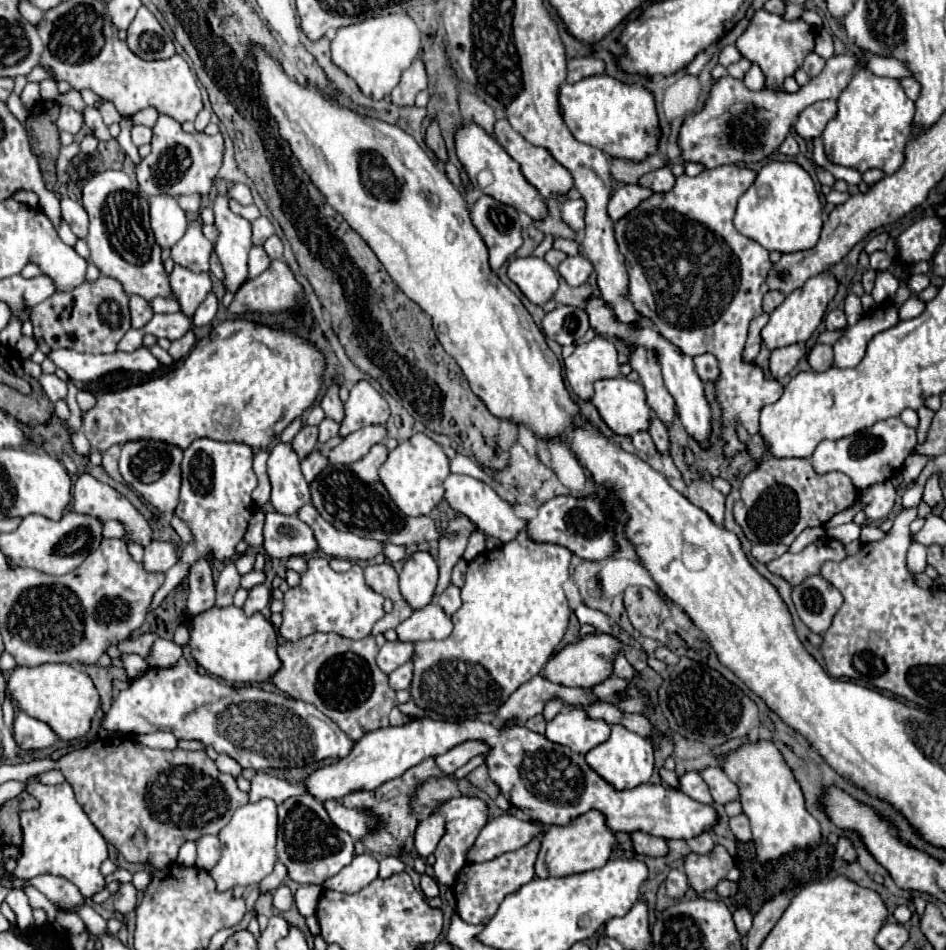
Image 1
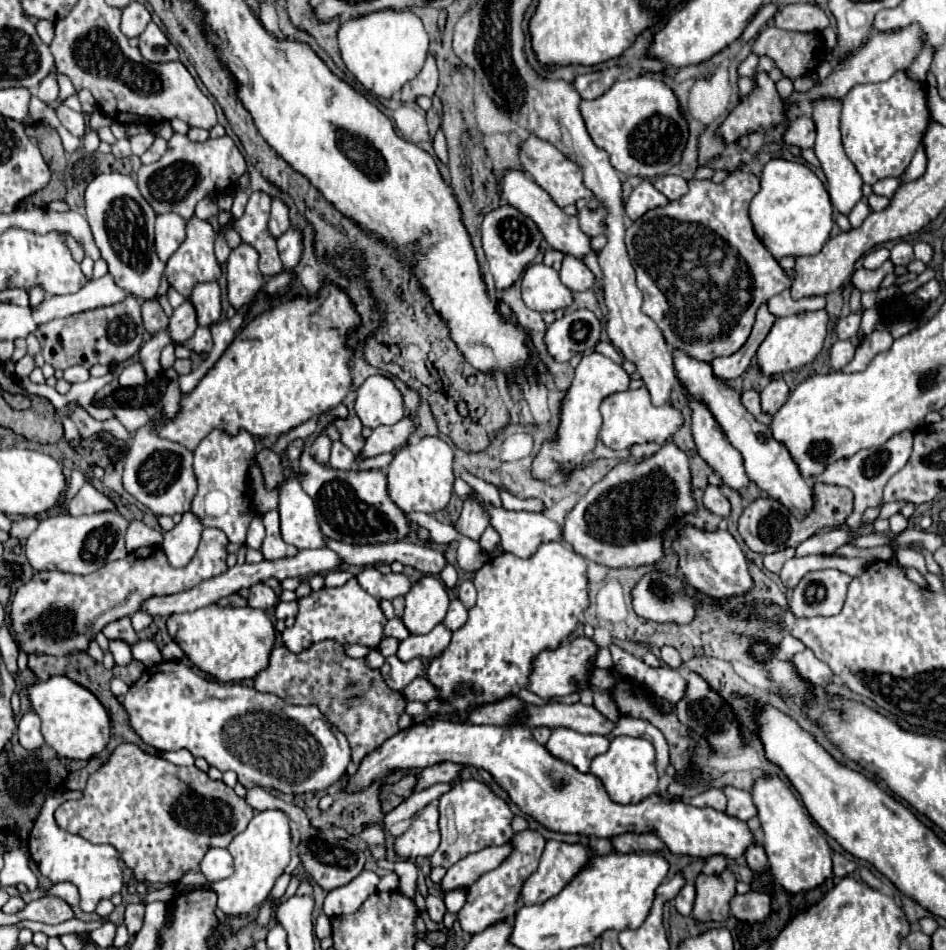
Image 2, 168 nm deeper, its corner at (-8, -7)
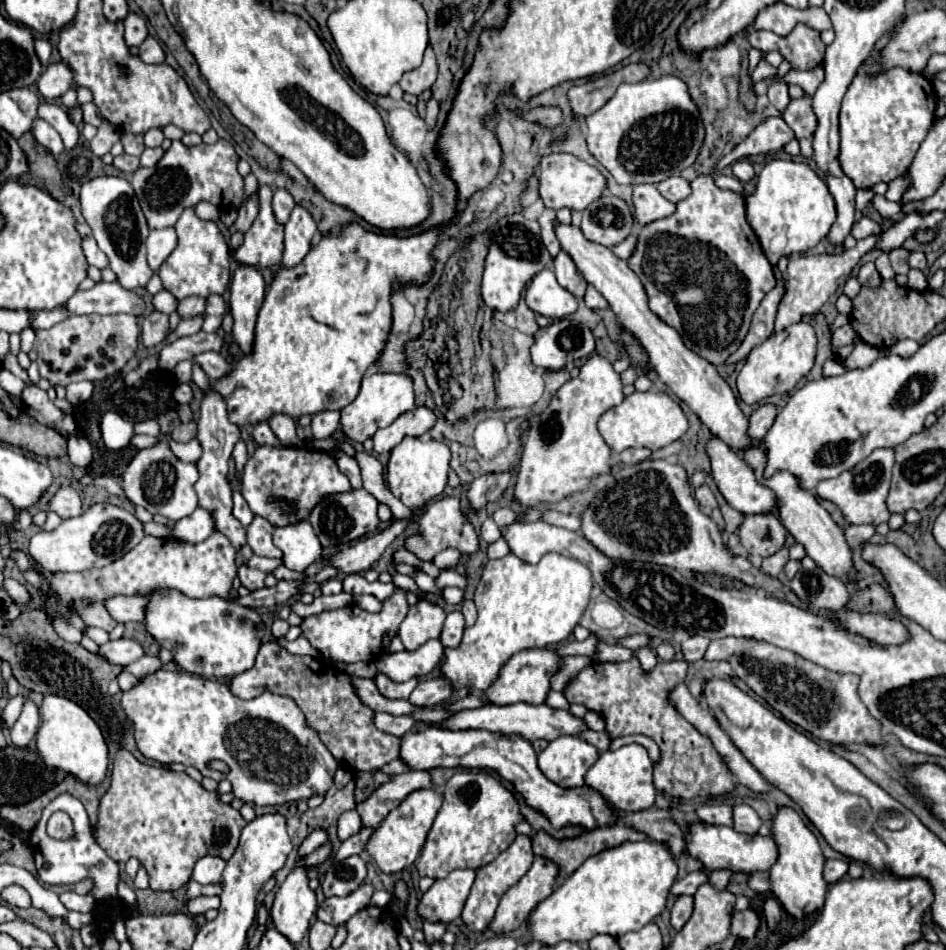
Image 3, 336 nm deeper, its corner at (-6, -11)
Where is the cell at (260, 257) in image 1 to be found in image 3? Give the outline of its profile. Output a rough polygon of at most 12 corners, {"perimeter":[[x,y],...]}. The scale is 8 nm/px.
{"perimeter":[[260,186],[258,216],[234,250],[238,264],[280,264],[284,226]]}

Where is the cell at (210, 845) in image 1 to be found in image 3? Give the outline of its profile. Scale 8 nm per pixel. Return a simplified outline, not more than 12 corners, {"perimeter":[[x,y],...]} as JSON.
{"perimeter":[[202,856],[192,878],[218,884],[226,862],[220,856]]}

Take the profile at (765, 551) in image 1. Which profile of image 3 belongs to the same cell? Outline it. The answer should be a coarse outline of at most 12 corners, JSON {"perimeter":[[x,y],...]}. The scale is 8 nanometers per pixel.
{"perimeter":[[788,548],[762,560],[762,570],[778,578],[786,562]]}

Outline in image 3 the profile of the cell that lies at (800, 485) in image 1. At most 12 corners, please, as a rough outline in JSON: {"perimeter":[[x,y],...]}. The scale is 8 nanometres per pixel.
{"perimeter":[[776,514],[744,516],[738,536],[748,554],[766,558],[786,544]]}

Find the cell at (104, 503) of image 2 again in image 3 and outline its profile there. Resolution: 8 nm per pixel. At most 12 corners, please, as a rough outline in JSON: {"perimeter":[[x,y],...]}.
{"perimeter":[[66,486],[50,500],[60,518],[80,516],[82,498]]}

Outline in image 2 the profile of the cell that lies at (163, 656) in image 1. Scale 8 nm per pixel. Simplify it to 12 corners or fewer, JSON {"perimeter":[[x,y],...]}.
{"perimeter":[[152,640],[130,644],[132,658],[144,666],[164,662]]}

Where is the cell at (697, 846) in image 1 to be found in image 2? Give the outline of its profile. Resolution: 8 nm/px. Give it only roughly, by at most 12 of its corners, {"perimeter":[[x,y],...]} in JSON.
{"perimeter":[[712,856],[704,862],[702,872],[720,874],[726,868],[724,856]]}

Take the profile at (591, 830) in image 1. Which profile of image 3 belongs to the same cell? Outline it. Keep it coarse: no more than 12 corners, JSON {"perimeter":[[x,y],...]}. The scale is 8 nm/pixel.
{"perimeter":[[538,856],[502,896],[490,928],[516,930],[554,892],[560,866]]}

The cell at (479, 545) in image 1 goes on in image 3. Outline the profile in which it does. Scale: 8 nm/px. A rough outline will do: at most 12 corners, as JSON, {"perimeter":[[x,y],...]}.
{"perimeter":[[486,518],[480,530],[484,542],[492,544],[502,534],[492,518]]}

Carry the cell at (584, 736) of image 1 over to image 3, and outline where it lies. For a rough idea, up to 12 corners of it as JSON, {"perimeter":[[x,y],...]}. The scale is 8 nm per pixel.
{"perimeter":[[578,736],[548,742],[538,766],[564,788],[584,786],[600,758]]}

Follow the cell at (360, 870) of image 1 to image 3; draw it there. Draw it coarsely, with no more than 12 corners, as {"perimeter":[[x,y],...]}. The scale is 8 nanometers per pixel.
{"perimeter":[[372,884],[326,898],[316,918],[342,926],[370,906]]}

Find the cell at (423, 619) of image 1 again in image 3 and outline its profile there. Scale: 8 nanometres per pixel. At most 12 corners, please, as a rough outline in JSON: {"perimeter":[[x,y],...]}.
{"perimeter":[[428,640],[376,660],[394,682],[424,676],[440,664],[444,646]]}

